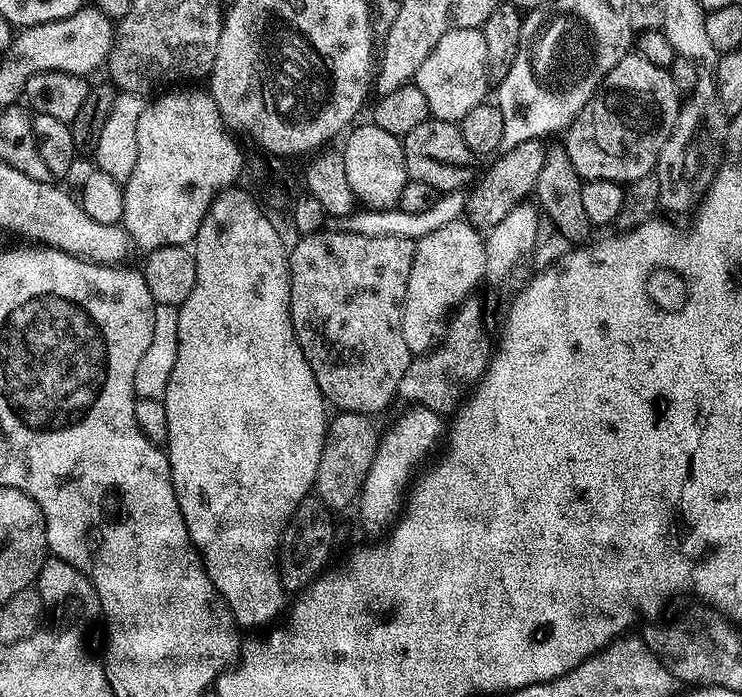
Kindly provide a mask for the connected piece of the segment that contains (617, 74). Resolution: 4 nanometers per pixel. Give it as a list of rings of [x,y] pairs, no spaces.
[[[639,54],[622,57],[618,66],[606,74],[590,103],[572,119],[566,129],[568,137],[562,140],[562,146],[568,152],[570,162],[581,181],[609,180],[627,186],[638,178],[653,175],[660,151],[664,149],[665,142],[678,122],[681,103],[682,94],[674,86],[674,78],[669,69],[654,66],[654,62],[646,62],[646,58]]]

